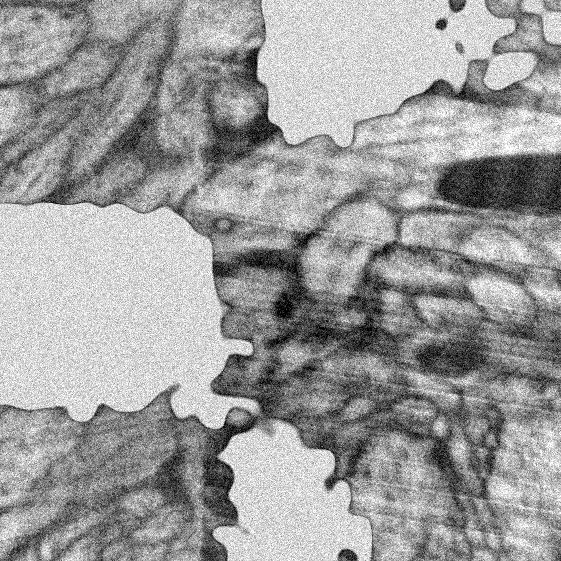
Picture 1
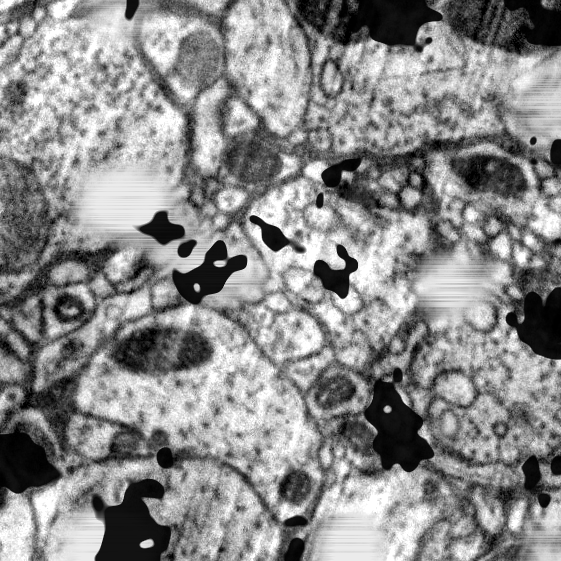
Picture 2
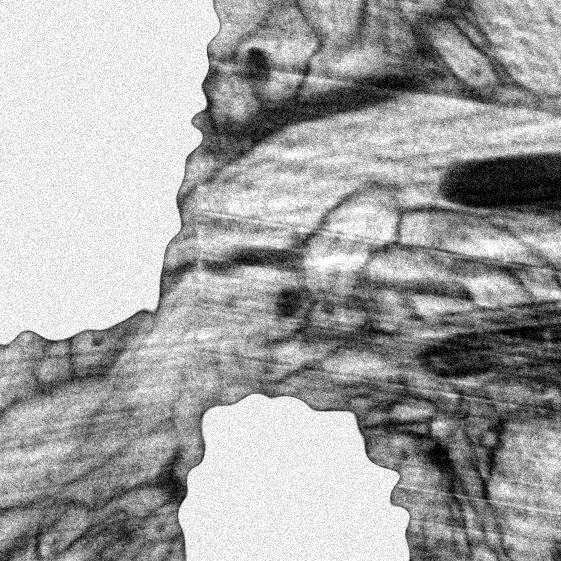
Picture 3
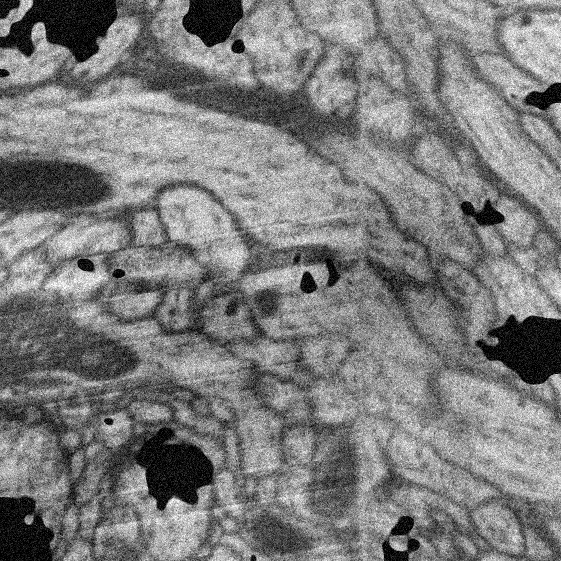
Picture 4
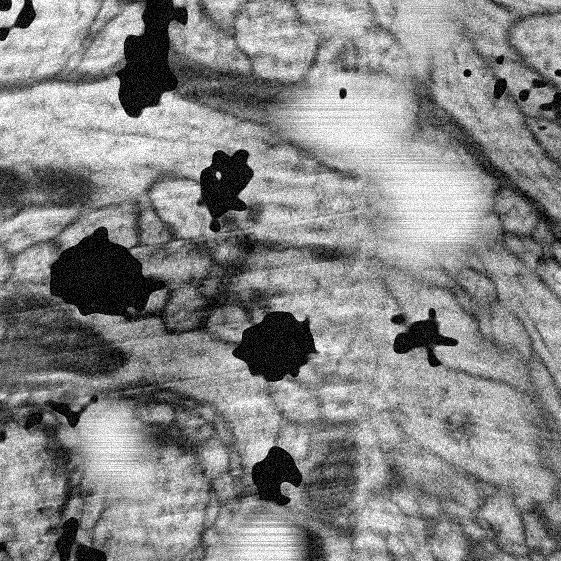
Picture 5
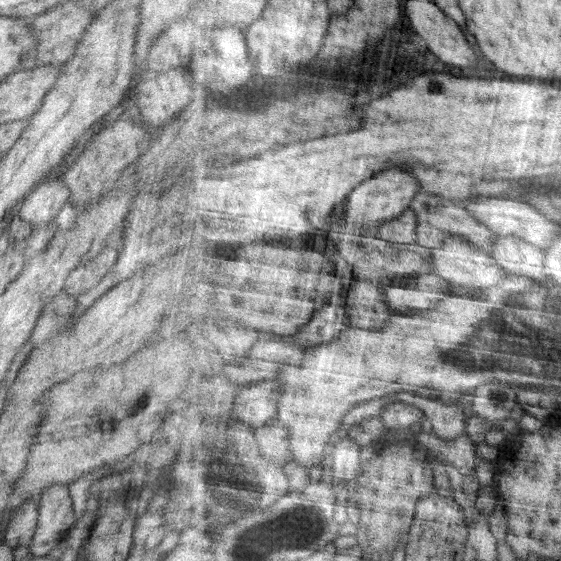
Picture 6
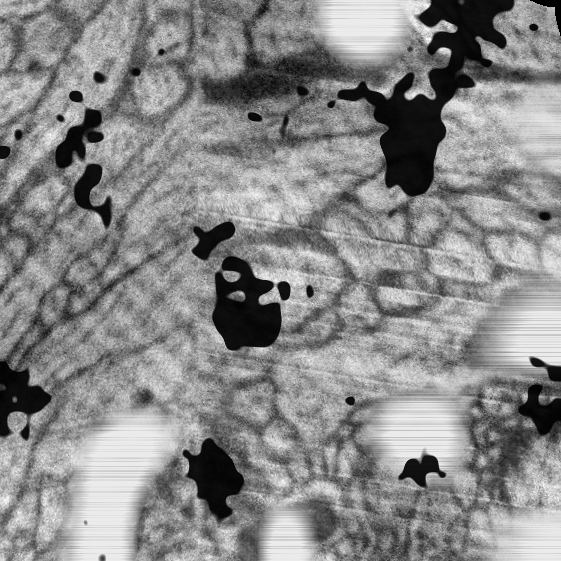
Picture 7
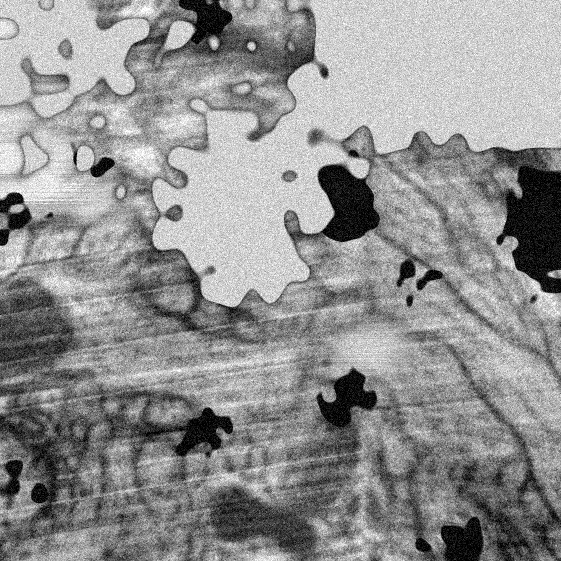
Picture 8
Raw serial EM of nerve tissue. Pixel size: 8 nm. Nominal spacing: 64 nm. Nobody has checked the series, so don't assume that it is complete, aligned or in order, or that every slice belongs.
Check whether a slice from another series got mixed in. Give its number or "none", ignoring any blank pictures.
2

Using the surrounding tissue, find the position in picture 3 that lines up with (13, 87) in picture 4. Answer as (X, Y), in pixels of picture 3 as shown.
(547, 87)

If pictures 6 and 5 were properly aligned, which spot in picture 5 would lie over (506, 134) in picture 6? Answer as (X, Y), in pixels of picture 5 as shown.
(54, 134)

